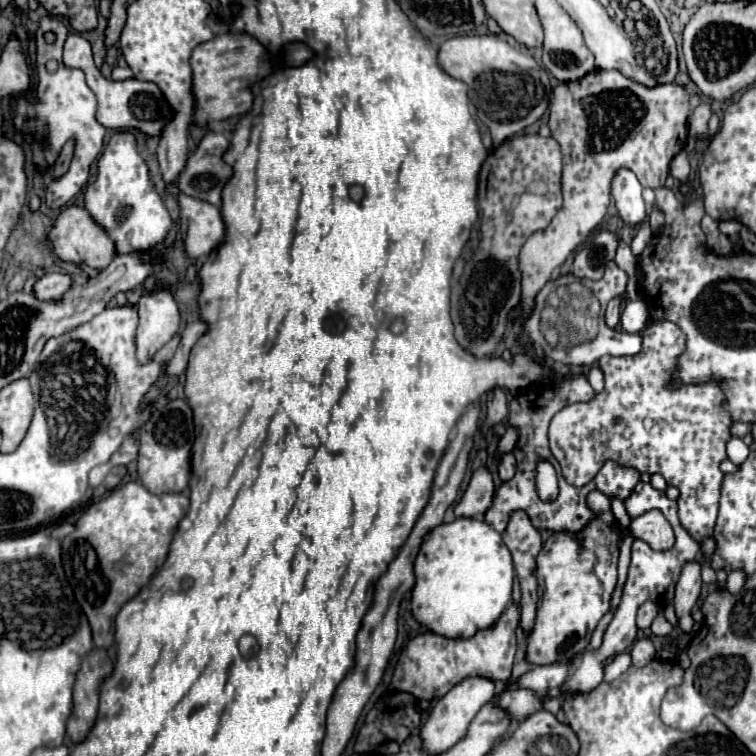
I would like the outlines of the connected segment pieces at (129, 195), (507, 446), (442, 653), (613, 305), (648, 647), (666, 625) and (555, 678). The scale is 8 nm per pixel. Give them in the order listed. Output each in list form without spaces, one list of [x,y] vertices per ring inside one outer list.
[[[116,132],[108,140],[98,160],[96,180],[86,188],[84,200],[92,218],[108,228],[110,236],[116,240],[116,250],[120,254],[156,246],[166,238],[172,224],[172,218],[150,180],[148,166],[138,152],[132,132]]]
[[[510,426],[510,428],[506,430],[506,434],[502,436],[500,444],[498,444],[498,458],[500,458],[504,452],[510,452],[510,450],[514,450],[514,446],[516,446],[516,440],[518,440],[516,426]]]
[[[516,602],[500,616],[500,620],[488,630],[478,632],[472,638],[444,638],[434,632],[412,638],[402,650],[390,690],[404,690],[422,700],[442,698],[452,686],[468,676],[486,676],[492,680],[508,680],[516,654],[516,628],[520,622],[520,606]]]
[[[616,296],[614,300],[608,302],[606,312],[604,312],[604,320],[606,320],[608,328],[616,328],[616,324],[620,322],[620,304],[622,304],[620,296]]]
[[[640,638],[634,644],[634,648],[632,648],[630,654],[632,654],[632,664],[634,666],[646,666],[654,658],[656,650],[654,650],[654,644],[648,638]]]
[[[660,612],[651,625],[651,631],[657,636],[668,637],[673,631],[673,626],[664,617],[663,612]]]
[[[564,662],[564,664],[550,664],[550,666],[534,666],[530,672],[522,674],[518,680],[514,682],[508,682],[506,684],[506,690],[516,690],[516,688],[526,688],[526,690],[532,690],[534,694],[548,694],[548,692],[554,692],[558,690],[566,676],[568,676],[568,668],[570,664]]]

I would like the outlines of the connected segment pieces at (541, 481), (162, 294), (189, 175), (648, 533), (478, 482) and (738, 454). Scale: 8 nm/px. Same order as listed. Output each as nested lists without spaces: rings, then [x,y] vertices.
[[[538,462],[538,494],[542,500],[554,500],[558,494],[558,480],[556,472],[548,462]]]
[[[168,288],[142,294],[138,300],[140,326],[136,332],[138,360],[146,364],[180,330],[180,310]]]
[[[208,132],[202,144],[190,154],[186,170],[180,174],[178,186],[184,194],[220,206],[222,190],[232,178],[232,166],[222,160],[230,140],[224,134]]]
[[[650,510],[638,518],[632,518],[628,530],[634,538],[648,542],[654,550],[670,550],[674,546],[672,526],[660,510]]]
[[[478,468],[470,482],[466,492],[460,496],[460,500],[454,506],[454,514],[460,518],[472,518],[472,516],[484,516],[484,512],[490,508],[494,498],[494,480],[492,474],[486,468]]]
[[[732,436],[728,440],[728,460],[732,460],[734,464],[742,464],[748,458],[748,454],[750,454],[750,450],[740,438]]]

